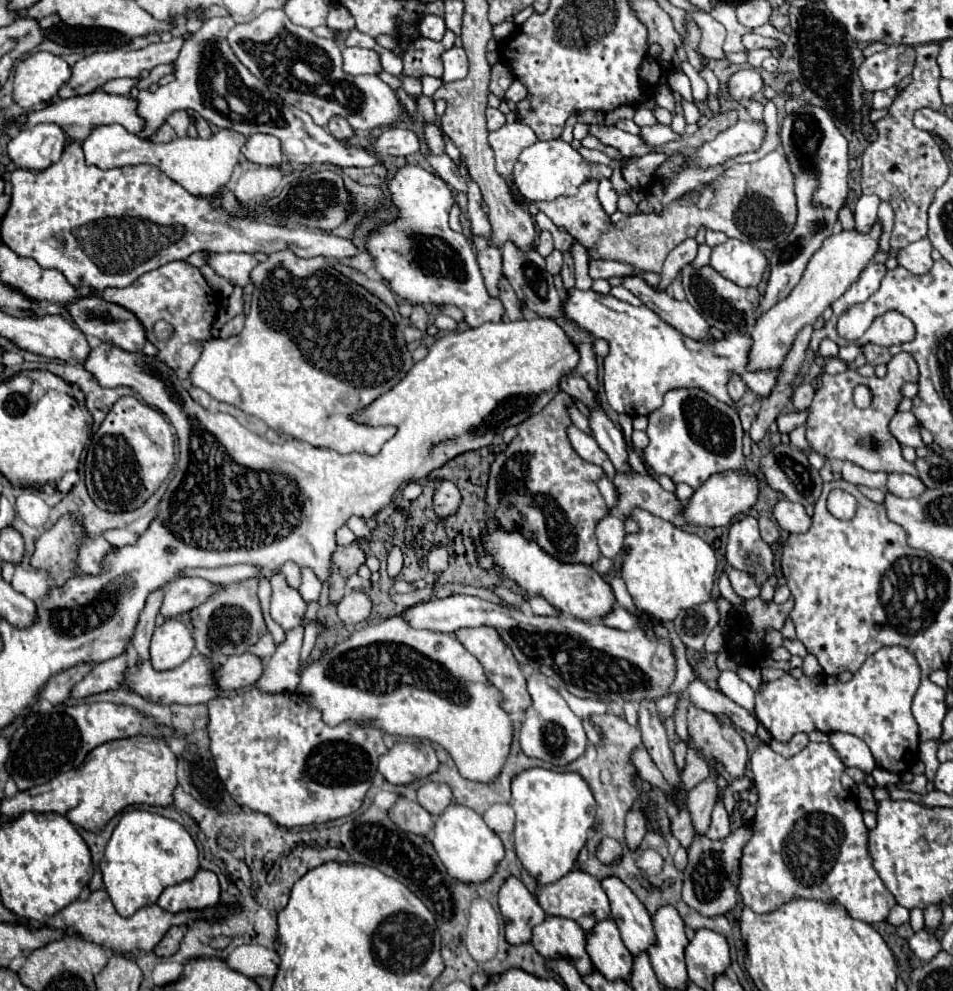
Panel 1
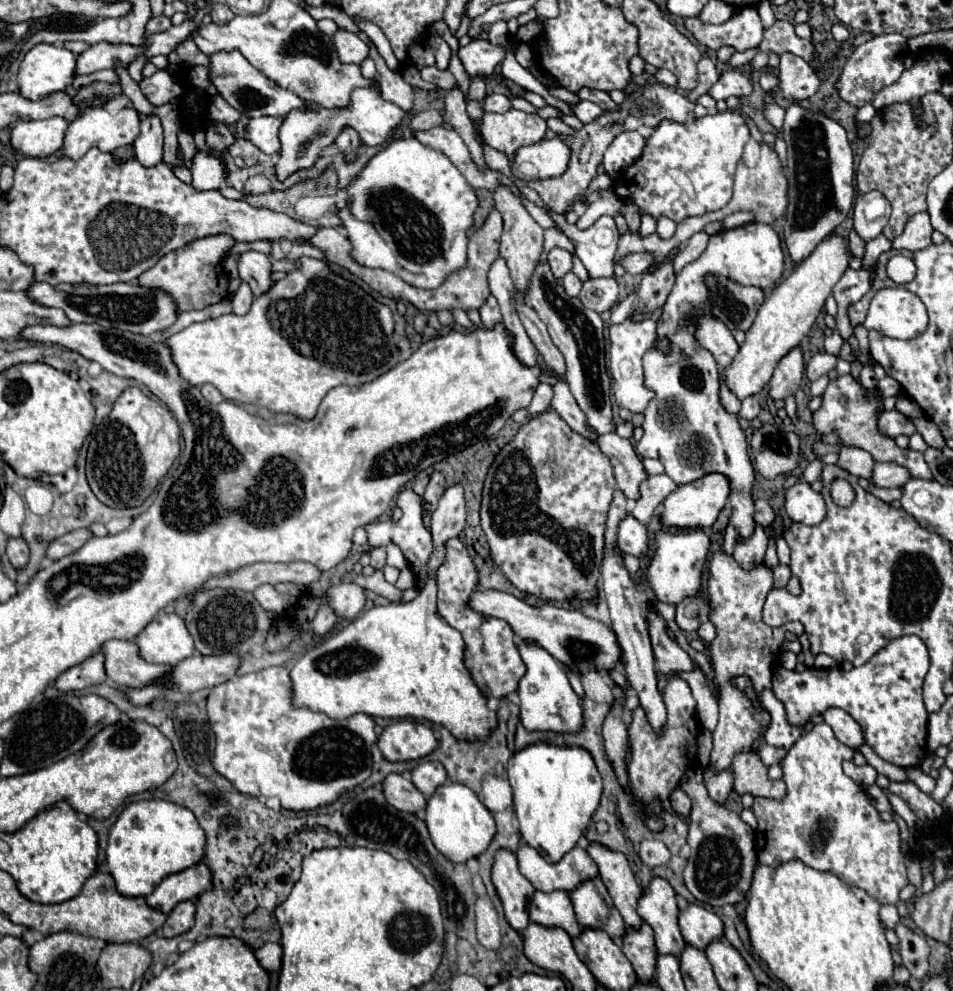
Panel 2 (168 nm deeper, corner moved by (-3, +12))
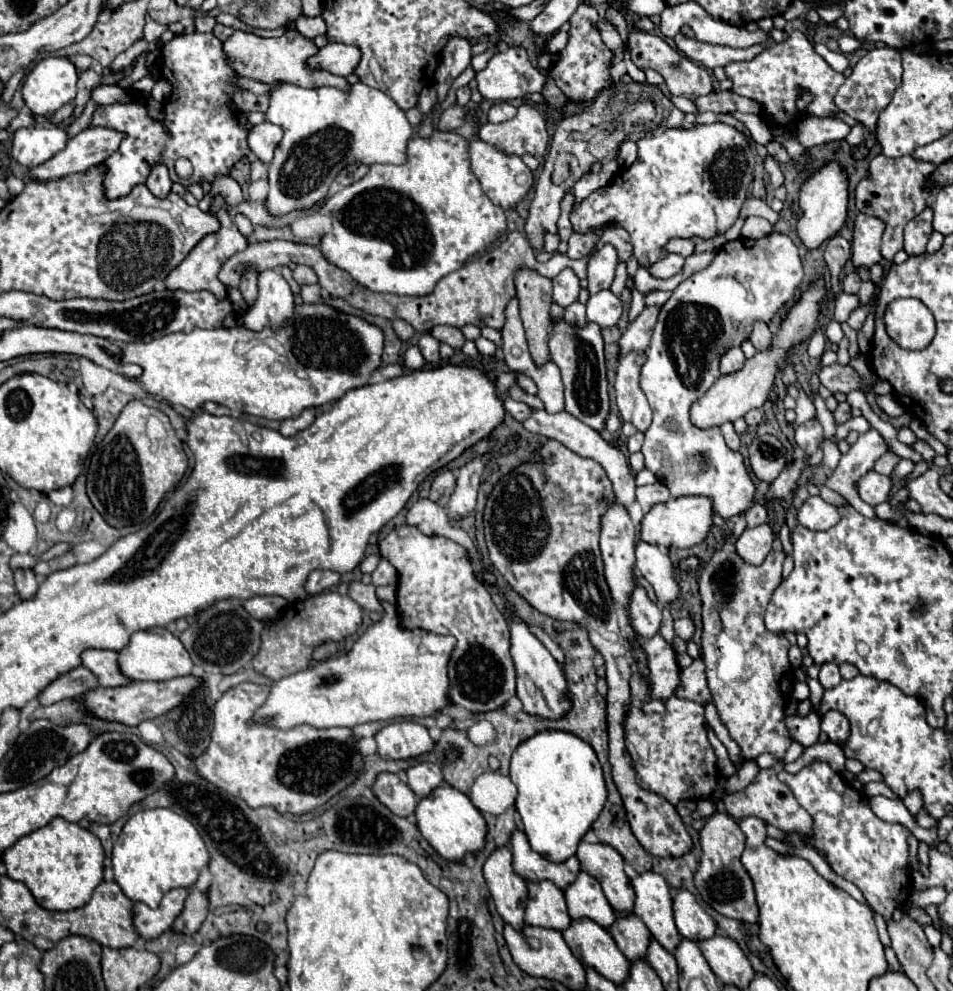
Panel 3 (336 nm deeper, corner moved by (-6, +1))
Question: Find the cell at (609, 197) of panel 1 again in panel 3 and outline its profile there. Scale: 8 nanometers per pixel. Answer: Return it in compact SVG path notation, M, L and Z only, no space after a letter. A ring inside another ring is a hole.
M621 262L621 264L617 266L615 280L613 280L613 284L611 284L611 292L613 292L615 296L619 296L619 294L621 294L621 290L625 288L625 282L627 282L627 264L625 264L625 262Z

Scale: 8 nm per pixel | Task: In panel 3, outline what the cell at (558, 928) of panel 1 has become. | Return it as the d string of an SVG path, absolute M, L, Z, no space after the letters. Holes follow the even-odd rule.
M527 882L529 900L525 910L525 924L553 930L567 930L571 926L571 916L567 912L563 890L553 882Z

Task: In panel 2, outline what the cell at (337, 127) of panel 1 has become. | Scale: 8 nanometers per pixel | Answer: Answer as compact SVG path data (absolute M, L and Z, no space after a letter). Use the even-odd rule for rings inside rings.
M348 127L348 131L342 131L342 135L336 139L336 147L346 161L354 161L360 147L360 137L356 135L356 131L352 131L352 127Z

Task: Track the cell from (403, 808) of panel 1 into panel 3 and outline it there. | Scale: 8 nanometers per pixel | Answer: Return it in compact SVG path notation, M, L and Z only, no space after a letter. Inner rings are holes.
M389 772L379 774L373 784L373 792L381 800L381 804L385 804L393 814L401 818L415 814L417 796L397 774L389 774Z

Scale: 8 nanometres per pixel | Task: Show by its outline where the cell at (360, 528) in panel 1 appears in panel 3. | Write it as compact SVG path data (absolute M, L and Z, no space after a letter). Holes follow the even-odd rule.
M401 526L391 530L385 538L379 540L379 554L387 558L399 572L399 588L397 588L397 606L399 618L405 628L423 628L435 634L451 634L457 638L457 646L453 650L449 662L449 680L451 690L449 698L455 706L461 706L471 712L491 712L501 708L511 696L515 696L515 664L511 660L511 632L503 618L503 614L495 608L485 586L475 578L471 570L471 562L467 558L467 550L455 544L449 538L441 536L425 536L415 526Z

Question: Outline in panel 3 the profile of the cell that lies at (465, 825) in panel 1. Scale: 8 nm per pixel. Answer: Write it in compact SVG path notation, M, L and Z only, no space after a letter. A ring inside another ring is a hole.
M441 784L427 798L419 800L417 810L417 826L423 838L437 850L439 856L447 858L447 862L463 862L465 854L477 854L485 848L487 838L487 822L479 810L475 810L471 798L449 784Z

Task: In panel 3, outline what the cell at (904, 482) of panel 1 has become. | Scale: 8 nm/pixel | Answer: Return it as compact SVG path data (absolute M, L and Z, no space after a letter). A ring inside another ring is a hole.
M875 470L873 472L867 472L859 482L859 496L875 506L875 504L881 504L881 502L887 502L889 500L889 492L893 488L893 480L889 476L883 476L883 474L877 474Z

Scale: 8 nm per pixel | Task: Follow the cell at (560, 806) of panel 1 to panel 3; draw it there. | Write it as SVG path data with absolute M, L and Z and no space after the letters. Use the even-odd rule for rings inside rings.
M539 732L513 752L511 780L519 790L515 808L521 814L531 848L551 862L565 862L575 856L577 844L607 800L601 764L593 748L569 732Z

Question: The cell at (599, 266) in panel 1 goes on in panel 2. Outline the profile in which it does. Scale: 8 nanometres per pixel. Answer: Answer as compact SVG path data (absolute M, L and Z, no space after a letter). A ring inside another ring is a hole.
M636 253L636 255L628 255L620 261L620 265L626 267L628 273L638 275L638 273L646 273L648 267L654 263L654 255L652 253Z

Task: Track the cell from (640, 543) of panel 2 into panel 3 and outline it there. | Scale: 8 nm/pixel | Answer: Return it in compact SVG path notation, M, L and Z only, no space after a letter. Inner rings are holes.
M643 540L635 546L637 564L635 568L643 574L643 578L653 586L659 602L673 602L679 594L679 586L673 580L673 564L667 552L655 544L647 544Z

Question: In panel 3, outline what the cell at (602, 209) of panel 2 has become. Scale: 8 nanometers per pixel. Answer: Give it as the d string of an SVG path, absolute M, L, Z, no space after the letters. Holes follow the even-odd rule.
M603 226L599 230L587 230L583 234L573 232L568 240L567 256L574 260L586 257L599 242L599 238L605 232L605 228L607 226Z

